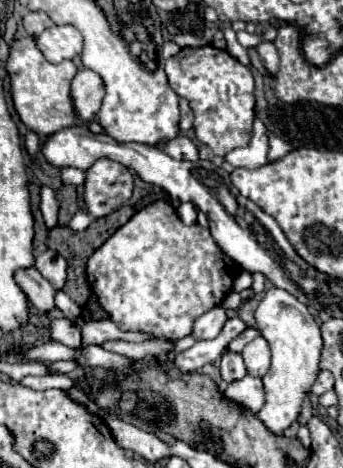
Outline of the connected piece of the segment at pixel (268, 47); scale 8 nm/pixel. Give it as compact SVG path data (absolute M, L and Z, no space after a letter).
M261 42L257 46L257 52L261 56L261 62L267 70L269 76L275 76L277 74L277 68L279 68L279 54L277 54L277 48L273 42Z

